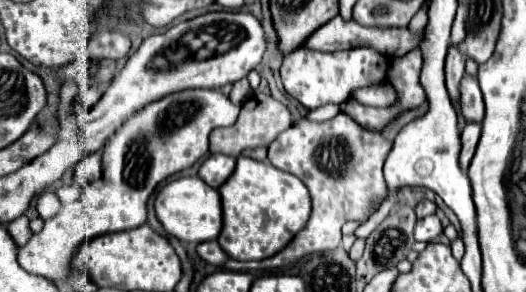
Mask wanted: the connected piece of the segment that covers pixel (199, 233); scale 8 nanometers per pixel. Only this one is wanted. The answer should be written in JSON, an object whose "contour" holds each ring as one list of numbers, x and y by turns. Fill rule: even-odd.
{"contour":[[184,176,178,178,170,184,166,184,160,194,156,196,156,216,166,228,168,234,176,236,182,242,206,242,206,240,216,240,218,234,222,232,222,202,220,194,216,188,208,186,202,178,198,176]]}

